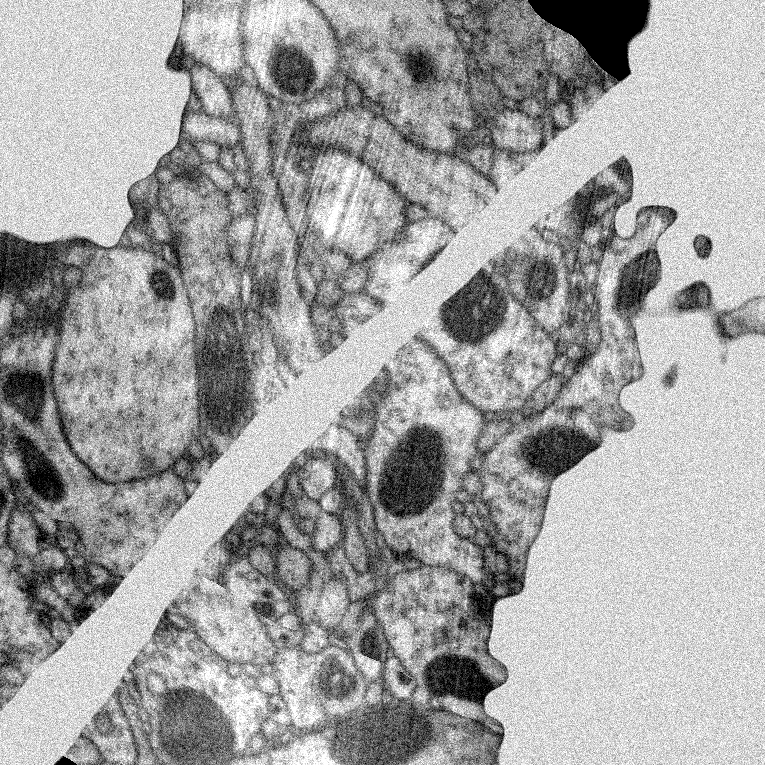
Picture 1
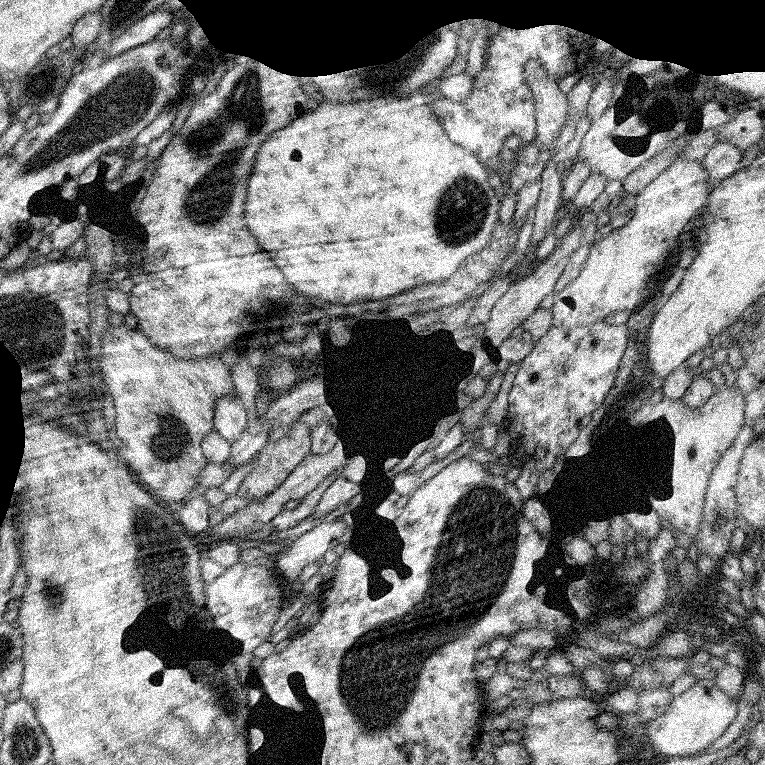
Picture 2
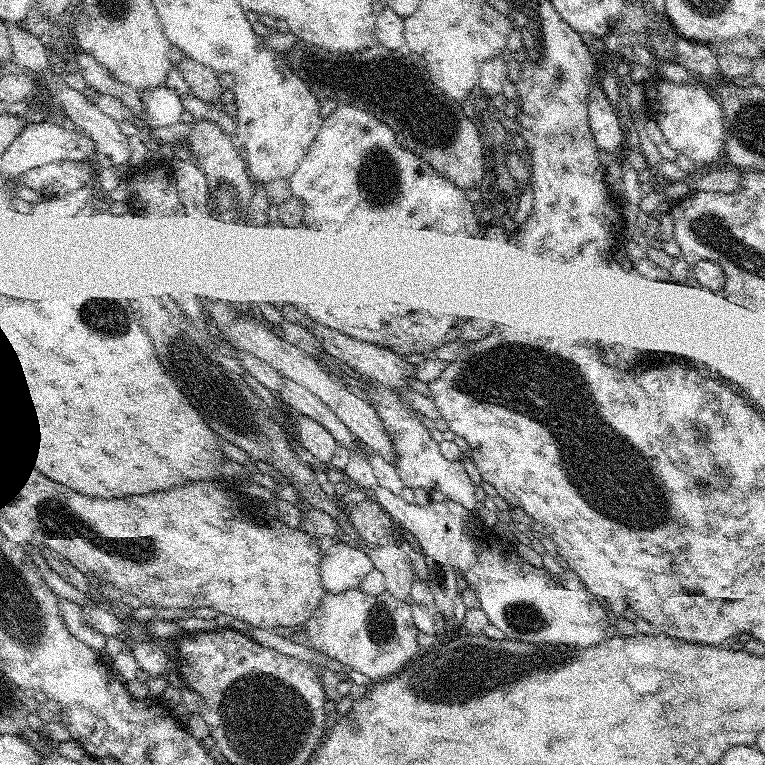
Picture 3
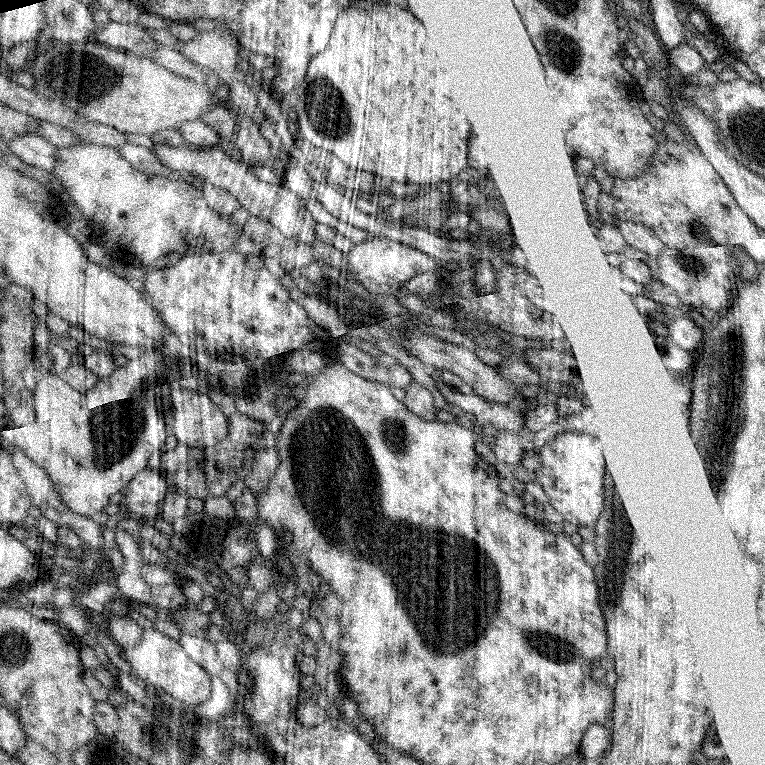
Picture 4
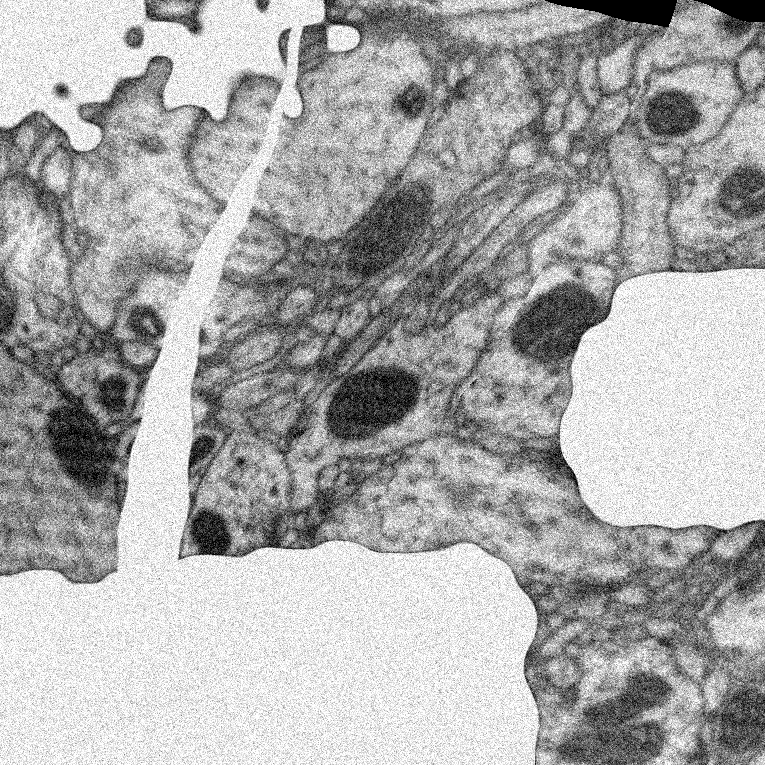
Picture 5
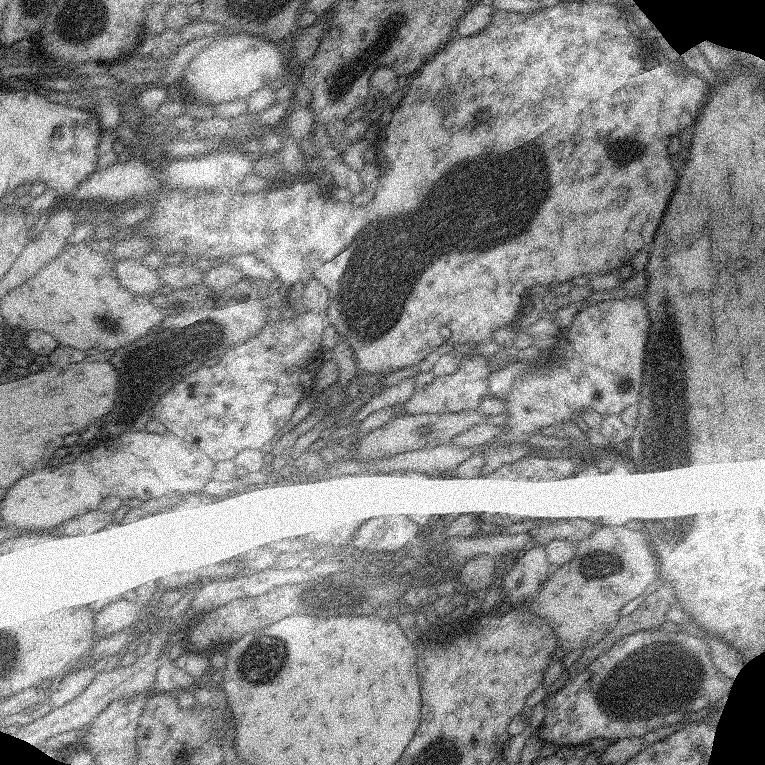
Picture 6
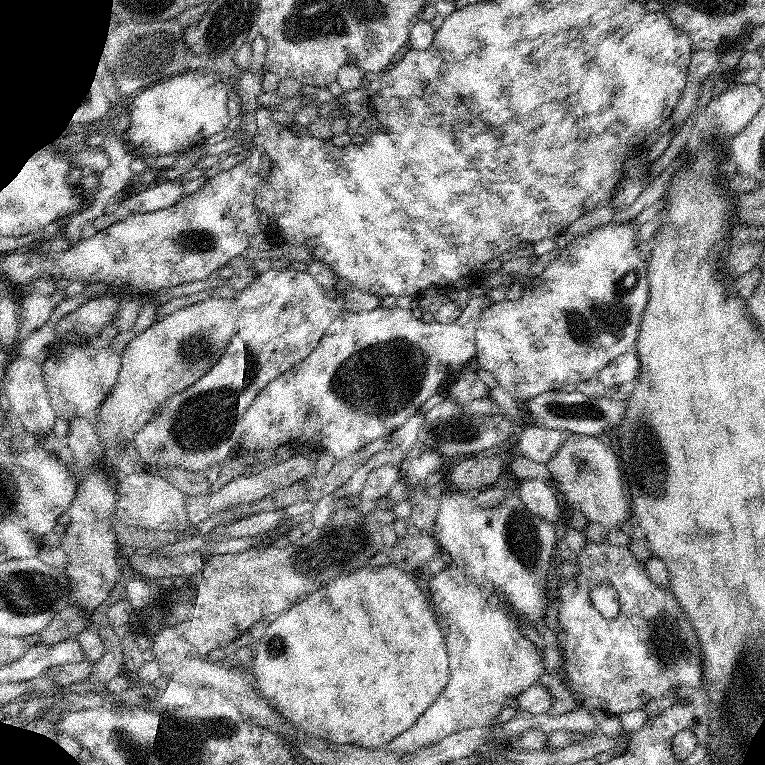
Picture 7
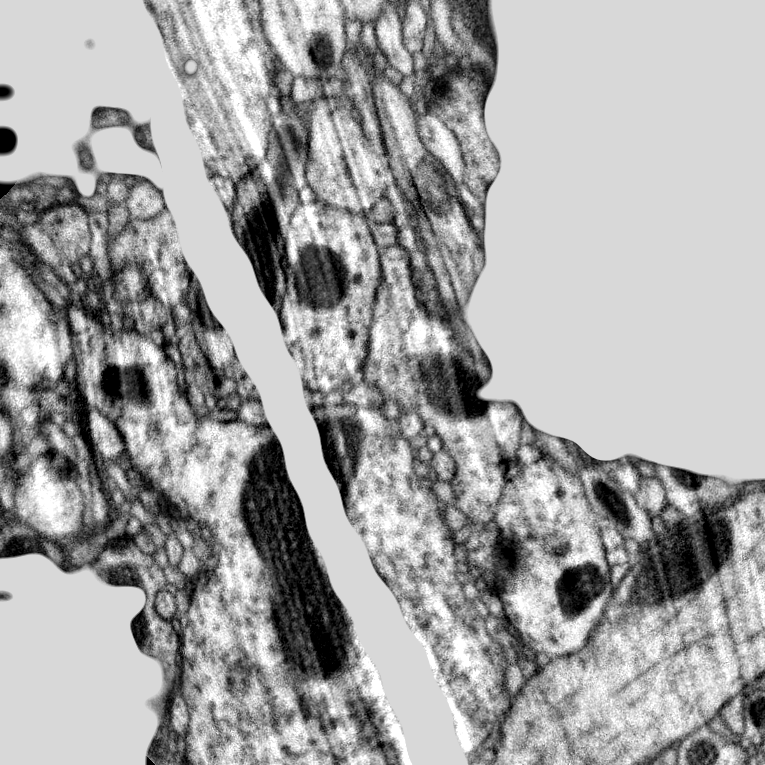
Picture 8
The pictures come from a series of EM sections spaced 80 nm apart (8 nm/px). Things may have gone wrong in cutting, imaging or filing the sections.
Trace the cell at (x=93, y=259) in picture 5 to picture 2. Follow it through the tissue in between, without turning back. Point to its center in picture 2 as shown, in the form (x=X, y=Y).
(x=203, y=276)

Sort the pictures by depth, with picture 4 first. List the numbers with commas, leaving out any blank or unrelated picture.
4, 2, 6, 3, 8, 1, 5, 7

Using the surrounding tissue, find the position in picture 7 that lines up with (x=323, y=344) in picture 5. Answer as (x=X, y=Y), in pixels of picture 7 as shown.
(x=416, y=460)

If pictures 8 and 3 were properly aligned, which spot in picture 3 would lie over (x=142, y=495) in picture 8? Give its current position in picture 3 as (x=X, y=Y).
(x=626, y=189)

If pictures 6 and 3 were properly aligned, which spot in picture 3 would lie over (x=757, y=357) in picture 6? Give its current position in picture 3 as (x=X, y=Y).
(x=591, y=744)

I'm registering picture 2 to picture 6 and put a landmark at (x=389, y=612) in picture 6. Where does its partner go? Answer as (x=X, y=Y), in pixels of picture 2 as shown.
(x=351, y=311)

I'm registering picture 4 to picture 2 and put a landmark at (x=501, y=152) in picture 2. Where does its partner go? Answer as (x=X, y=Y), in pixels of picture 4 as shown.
(x=286, y=65)

